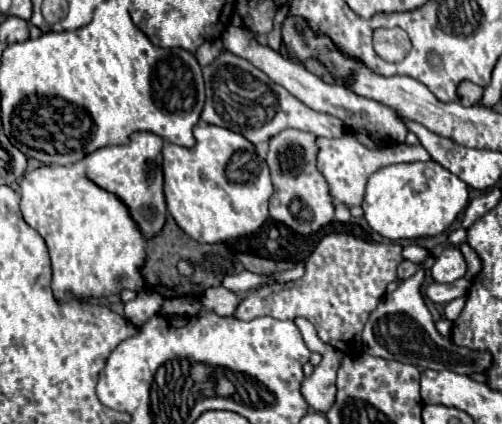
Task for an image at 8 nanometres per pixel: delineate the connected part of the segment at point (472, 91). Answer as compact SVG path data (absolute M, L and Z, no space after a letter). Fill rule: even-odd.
M462 81L458 85L458 103L460 105L476 105L480 101L480 95L482 95L482 87L470 83L470 81Z

